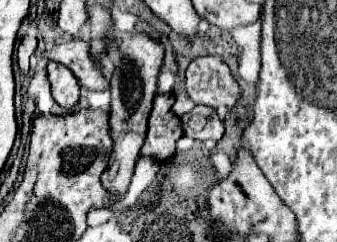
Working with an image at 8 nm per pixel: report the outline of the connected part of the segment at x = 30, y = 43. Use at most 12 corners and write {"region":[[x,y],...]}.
{"region":[[25,36],[17,50],[23,74],[29,72],[29,58],[37,50],[37,38]]}

